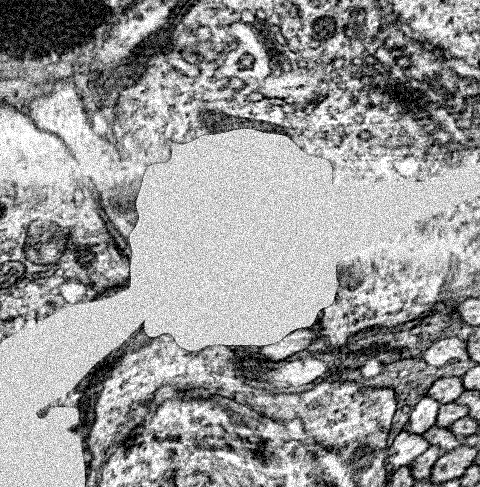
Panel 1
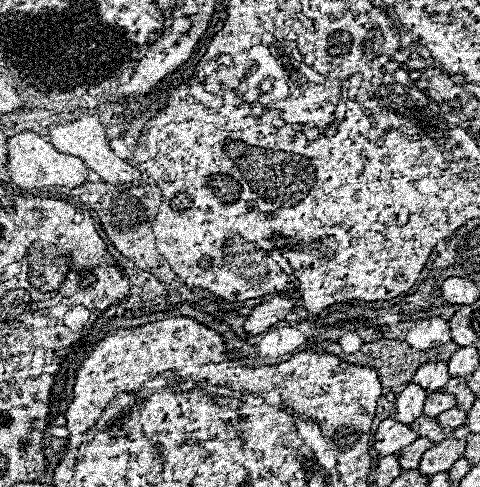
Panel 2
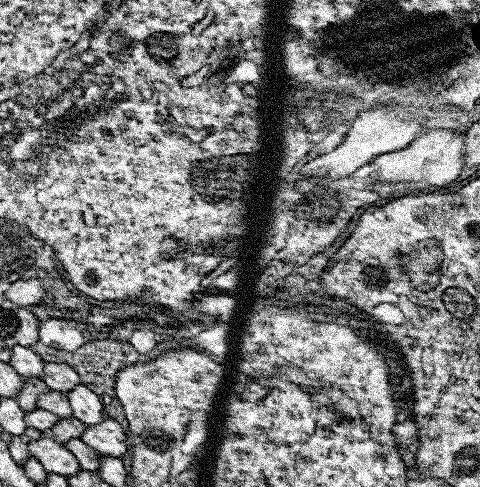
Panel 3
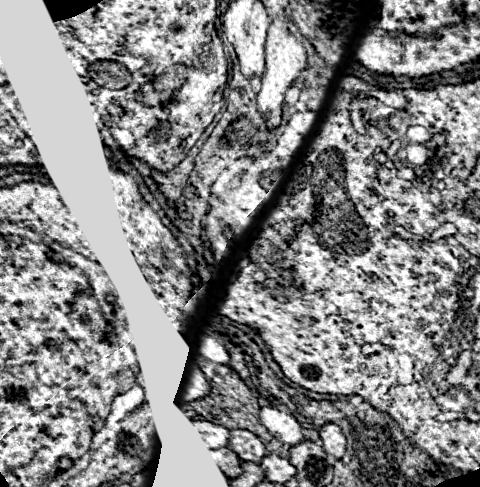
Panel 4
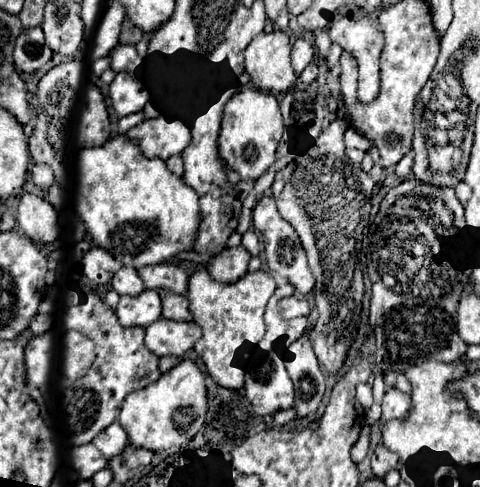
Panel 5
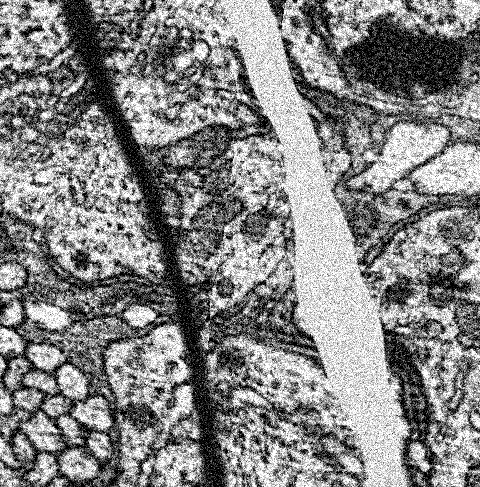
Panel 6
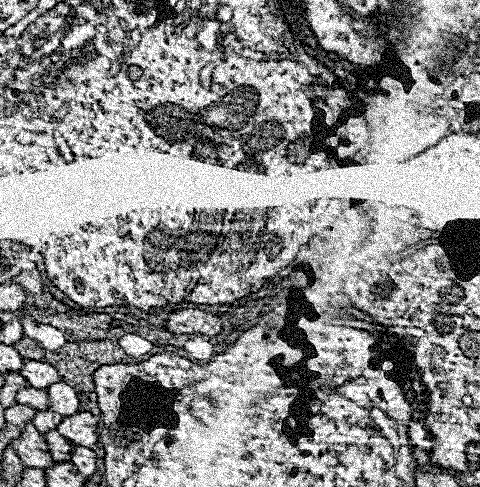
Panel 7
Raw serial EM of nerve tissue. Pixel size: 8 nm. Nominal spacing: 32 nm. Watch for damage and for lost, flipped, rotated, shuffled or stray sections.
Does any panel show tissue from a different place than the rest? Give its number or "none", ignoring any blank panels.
5

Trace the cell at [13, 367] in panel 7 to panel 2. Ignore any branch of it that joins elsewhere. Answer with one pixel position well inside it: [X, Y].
[461, 364]

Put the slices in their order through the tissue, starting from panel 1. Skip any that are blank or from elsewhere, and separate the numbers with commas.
1, 2, 3, 4, 6, 7

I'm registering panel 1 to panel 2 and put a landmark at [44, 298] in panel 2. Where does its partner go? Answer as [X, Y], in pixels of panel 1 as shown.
[39, 269]

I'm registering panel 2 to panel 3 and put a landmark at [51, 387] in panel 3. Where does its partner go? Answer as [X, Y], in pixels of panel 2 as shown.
[442, 385]

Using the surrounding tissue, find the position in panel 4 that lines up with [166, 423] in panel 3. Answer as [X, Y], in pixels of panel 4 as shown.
[139, 427]

